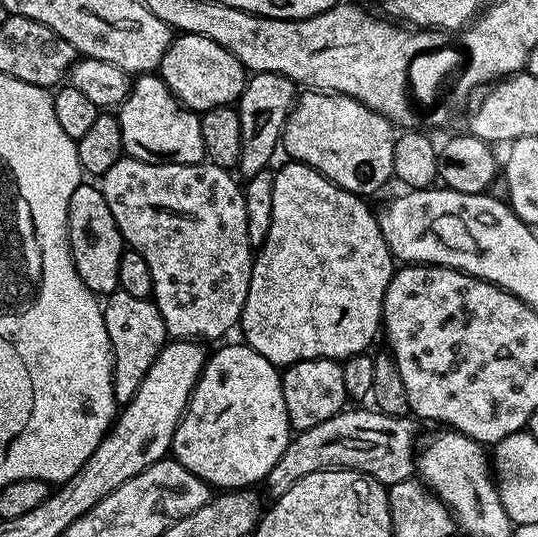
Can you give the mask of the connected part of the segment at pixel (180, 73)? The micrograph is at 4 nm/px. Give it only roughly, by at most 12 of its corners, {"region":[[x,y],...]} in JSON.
{"region":[[179,34],[160,74],[195,113],[233,104],[242,62],[208,37]]}

